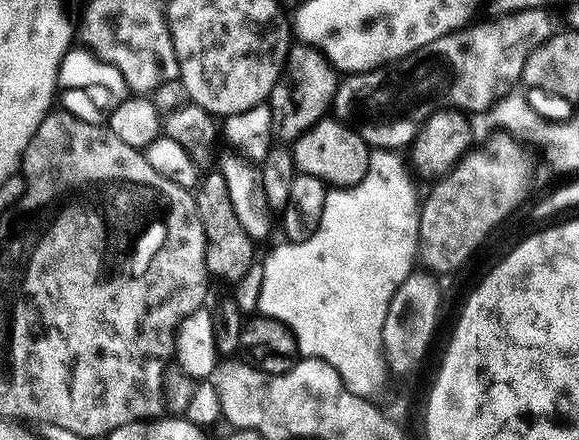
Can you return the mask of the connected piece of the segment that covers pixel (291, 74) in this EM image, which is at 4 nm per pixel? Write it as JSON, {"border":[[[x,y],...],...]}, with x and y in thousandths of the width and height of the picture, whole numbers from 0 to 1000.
{"border":[[[508,98],[492,134],[492,157],[475,186],[461,230],[468,250],[473,311],[480,320],[504,323],[518,314],[537,286],[563,270],[565,257],[573,248],[584,189],[582,157],[549,109],[541,109],[535,100]]]}

